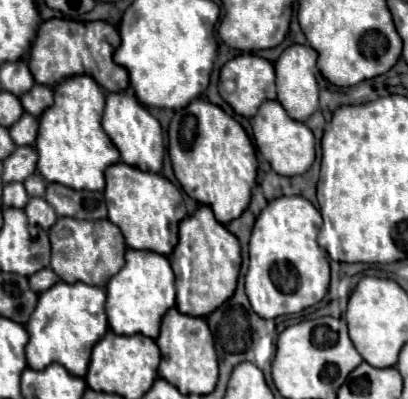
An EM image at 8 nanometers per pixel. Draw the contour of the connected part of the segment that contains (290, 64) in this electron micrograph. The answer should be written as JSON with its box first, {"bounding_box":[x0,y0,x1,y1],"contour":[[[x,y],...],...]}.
{"bounding_box":[274,44,318,122],"contour":[[[292,44],[282,52],[278,62],[274,64],[276,75],[276,90],[278,90],[278,102],[282,102],[284,110],[290,114],[290,118],[298,118],[300,122],[314,114],[318,108],[318,73],[316,62],[318,54],[312,46],[300,46]]]}

